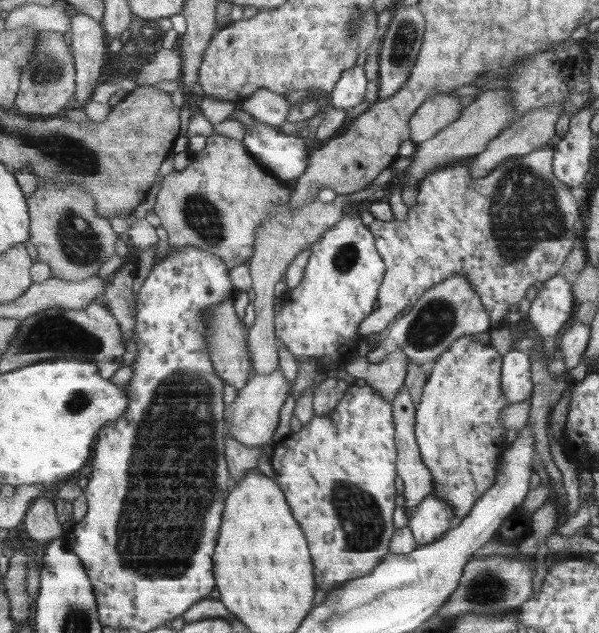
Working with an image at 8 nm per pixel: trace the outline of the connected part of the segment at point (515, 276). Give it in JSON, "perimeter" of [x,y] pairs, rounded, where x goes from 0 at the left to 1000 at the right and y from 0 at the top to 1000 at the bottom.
{"perimeter":[[[908,231],[902,237],[890,237],[888,242],[876,243],[875,246],[856,246],[841,254],[836,254],[818,273],[811,273],[808,280],[785,281],[785,273],[780,265],[780,251],[763,254],[760,259],[748,262],[736,262],[725,267],[715,278],[708,280],[701,291],[698,291],[694,314],[691,324],[679,330],[679,346],[673,349],[651,348],[634,349],[624,346],[616,354],[618,367],[628,376],[628,395],[639,406],[639,417],[644,420],[644,428],[639,431],[639,444],[633,450],[633,480],[624,493],[616,494],[599,513],[599,529],[603,532],[618,531],[619,526],[639,528],[639,524],[651,517],[658,498],[664,498],[674,485],[684,485],[694,474],[718,453],[728,447],[741,444],[755,438],[760,431],[770,431],[786,450],[790,461],[798,468],[803,480],[808,483],[810,493],[815,496],[816,520],[831,518],[833,515],[845,513],[845,506],[840,506],[850,485],[863,485],[866,476],[876,469],[878,457],[885,450],[891,450],[895,444],[912,444],[917,438],[932,431],[935,422],[945,411],[952,393],[955,393],[958,374],[958,349],[965,344],[965,321],[958,318],[952,306],[952,299],[942,294],[938,288],[925,281],[922,269],[922,248],[925,245],[923,232]]]}

